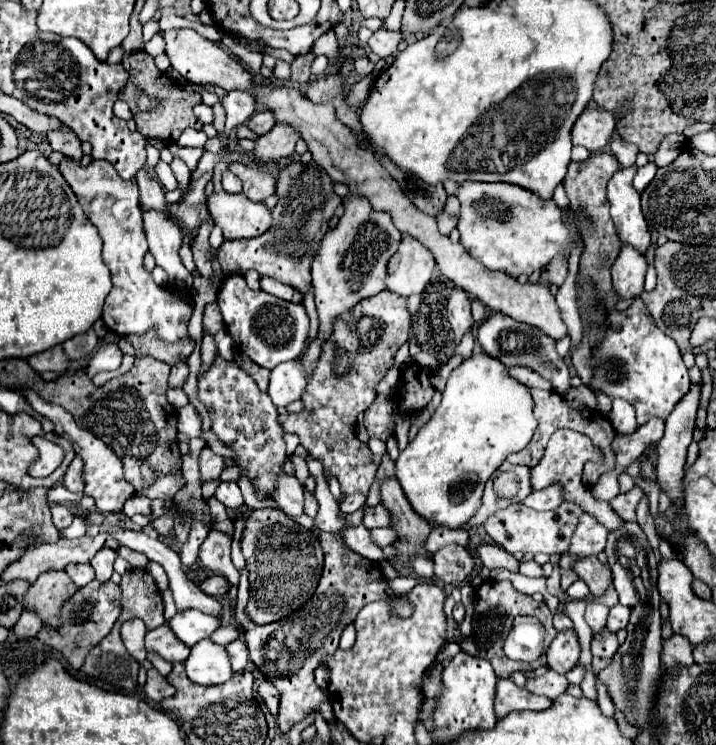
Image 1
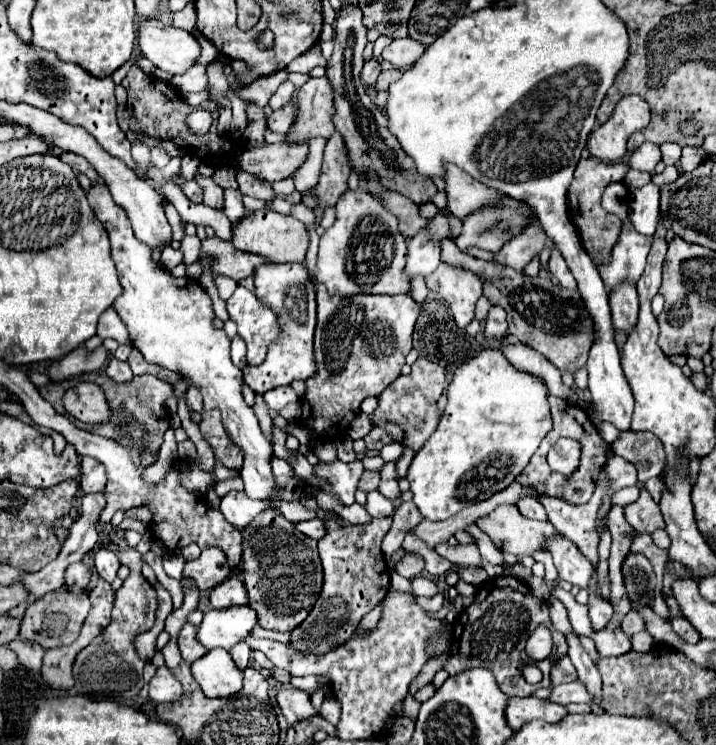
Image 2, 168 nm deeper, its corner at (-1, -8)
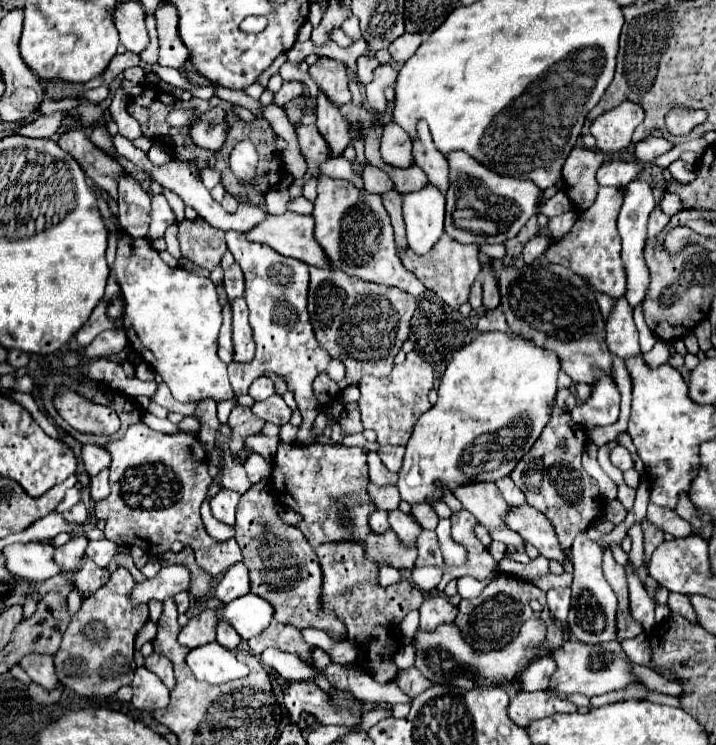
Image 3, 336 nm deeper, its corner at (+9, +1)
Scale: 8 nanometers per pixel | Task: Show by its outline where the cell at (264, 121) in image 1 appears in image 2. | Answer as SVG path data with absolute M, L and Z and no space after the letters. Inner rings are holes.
M288 102L284 108L272 112L272 116L268 118L268 130L284 136L284 134L288 132L290 124L294 122L294 114L296 114L296 112L294 112L294 106Z

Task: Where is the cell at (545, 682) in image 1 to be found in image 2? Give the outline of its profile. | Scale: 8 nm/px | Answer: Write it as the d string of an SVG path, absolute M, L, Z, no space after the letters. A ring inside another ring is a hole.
M582 682L562 683L552 689L549 700L566 706L570 702L590 702L590 694L586 692Z

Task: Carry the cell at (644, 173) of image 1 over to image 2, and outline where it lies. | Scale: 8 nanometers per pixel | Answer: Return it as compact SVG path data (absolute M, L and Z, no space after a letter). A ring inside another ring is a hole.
M654 182L644 184L638 188L630 202L630 220L640 234L652 236L658 224L658 202L660 202L660 188Z

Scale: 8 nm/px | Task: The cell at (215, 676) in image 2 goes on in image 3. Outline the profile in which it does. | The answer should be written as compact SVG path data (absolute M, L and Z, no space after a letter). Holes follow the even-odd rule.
M216 641L192 649L186 657L186 663L198 681L212 685L222 685L248 675L248 665L240 663L230 649L218 645Z

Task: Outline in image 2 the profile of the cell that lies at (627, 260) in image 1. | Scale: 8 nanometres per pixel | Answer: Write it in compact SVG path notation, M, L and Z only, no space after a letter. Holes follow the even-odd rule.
M622 282L610 292L610 312L616 330L630 332L638 320L638 290L630 282Z

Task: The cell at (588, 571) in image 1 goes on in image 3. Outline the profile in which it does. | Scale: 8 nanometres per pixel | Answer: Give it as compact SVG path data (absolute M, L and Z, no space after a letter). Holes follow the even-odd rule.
M508 505L508 515L504 517L504 523L508 529L516 531L526 543L534 545L540 551L540 555L564 563L566 553L560 549L560 543L556 541L556 531L540 511L532 509L530 505Z

